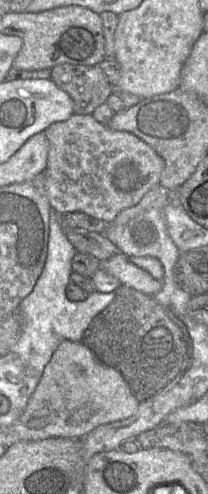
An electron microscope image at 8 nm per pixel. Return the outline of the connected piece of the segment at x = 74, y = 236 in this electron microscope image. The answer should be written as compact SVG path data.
M81 228L63 229L77 252L91 254L104 262L119 251L117 246L103 233L89 232Z

